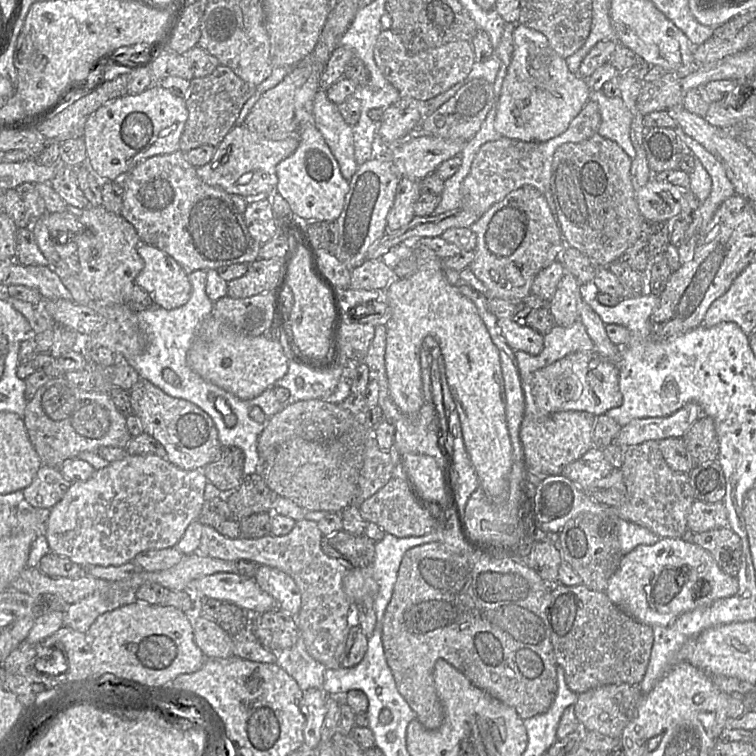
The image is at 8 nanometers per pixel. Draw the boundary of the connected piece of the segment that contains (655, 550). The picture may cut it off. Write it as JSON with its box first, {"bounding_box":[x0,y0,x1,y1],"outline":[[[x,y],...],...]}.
{"bounding_box":[605,538,737,627],"outline":[[[661,538],[653,545],[639,545],[624,555],[617,571],[609,580],[605,593],[613,604],[633,619],[653,627],[667,626],[681,614],[733,596],[737,591],[737,578],[724,573],[708,551],[681,538]]]}

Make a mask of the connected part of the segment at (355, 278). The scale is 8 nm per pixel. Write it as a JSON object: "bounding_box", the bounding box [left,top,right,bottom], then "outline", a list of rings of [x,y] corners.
{"bounding_box":[350,259,395,290],"outline":[[[365,259],[364,262],[351,270],[350,289],[361,289],[361,290],[382,290],[386,289],[387,286],[394,280],[395,273],[391,264],[387,264],[382,259]]]}

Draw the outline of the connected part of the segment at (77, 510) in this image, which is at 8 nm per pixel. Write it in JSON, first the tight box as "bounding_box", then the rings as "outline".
{"bounding_box":[44,455,207,567],"outline":[[[126,455],[121,460],[110,462],[106,467],[95,470],[88,480],[72,483],[63,498],[50,509],[44,536],[50,551],[69,558],[81,567],[93,565],[118,566],[125,564],[143,551],[171,548],[178,543],[188,525],[196,520],[201,512],[205,501],[204,490],[207,481],[202,469],[183,470],[170,463],[167,458],[160,458],[156,455]]]}

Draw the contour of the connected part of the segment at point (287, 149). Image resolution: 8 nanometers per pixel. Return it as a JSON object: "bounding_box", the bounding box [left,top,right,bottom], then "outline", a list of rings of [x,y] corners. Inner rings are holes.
{"bounding_box":[196,124,298,199],"outline":[[[242,124],[233,126],[223,140],[215,147],[211,161],[196,168],[199,178],[210,186],[219,187],[229,195],[239,195],[245,199],[271,197],[276,192],[278,178],[276,166],[292,155],[298,148],[298,132],[281,141],[261,138]]]}

